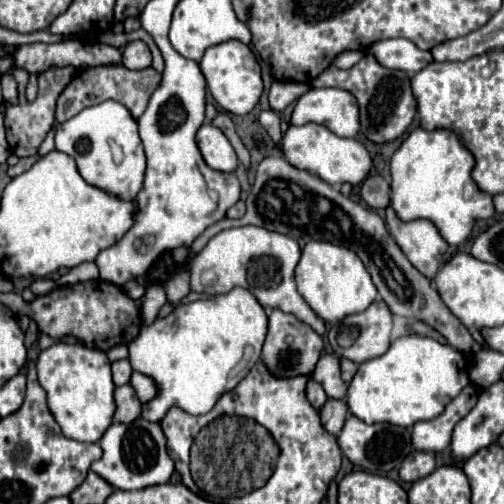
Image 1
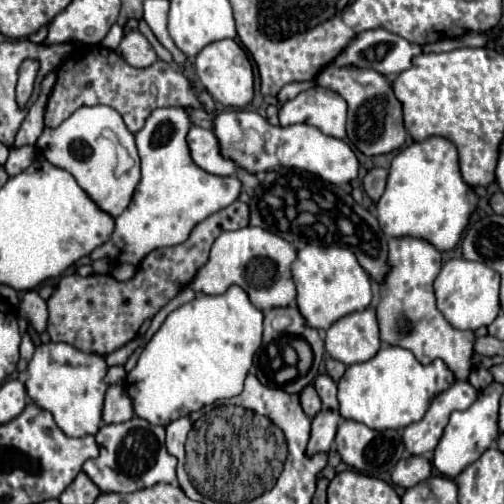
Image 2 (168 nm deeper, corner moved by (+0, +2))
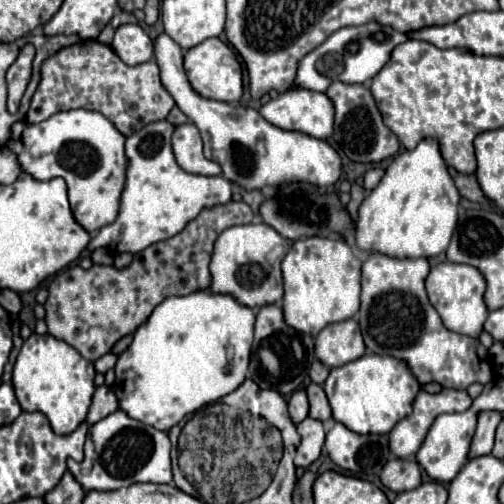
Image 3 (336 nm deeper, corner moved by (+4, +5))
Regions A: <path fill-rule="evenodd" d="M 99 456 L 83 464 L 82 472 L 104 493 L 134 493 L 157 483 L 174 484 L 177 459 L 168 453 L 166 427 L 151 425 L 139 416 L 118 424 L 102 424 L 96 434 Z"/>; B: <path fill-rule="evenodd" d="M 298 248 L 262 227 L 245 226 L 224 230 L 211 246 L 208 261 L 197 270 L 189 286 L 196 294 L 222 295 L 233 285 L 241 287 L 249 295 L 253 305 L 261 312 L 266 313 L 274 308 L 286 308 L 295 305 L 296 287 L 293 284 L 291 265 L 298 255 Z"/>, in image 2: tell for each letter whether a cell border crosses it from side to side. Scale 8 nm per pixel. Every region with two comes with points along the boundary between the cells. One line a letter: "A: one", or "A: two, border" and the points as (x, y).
A: one
B: one

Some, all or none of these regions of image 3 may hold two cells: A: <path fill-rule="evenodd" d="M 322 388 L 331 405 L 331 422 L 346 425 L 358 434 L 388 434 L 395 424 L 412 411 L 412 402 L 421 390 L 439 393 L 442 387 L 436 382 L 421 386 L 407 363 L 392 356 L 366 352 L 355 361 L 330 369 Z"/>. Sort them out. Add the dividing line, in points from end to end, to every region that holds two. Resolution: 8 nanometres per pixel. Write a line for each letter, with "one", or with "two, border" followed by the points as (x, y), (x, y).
A: one

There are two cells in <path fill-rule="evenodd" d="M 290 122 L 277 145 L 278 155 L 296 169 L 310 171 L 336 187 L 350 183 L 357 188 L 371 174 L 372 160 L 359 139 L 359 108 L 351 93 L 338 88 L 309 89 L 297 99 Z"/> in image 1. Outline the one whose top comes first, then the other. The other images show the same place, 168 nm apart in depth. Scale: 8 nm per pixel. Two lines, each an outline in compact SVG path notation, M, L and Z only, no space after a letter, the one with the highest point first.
M312 88L301 95L290 125L317 123L339 137L359 137L359 108L351 93L338 88Z
M306 123L300 126L289 124L280 142L277 145L278 155L285 158L296 169L310 171L329 185L340 187L343 183L350 183L357 188L372 172L371 157L359 137L339 137L327 127L317 123Z

